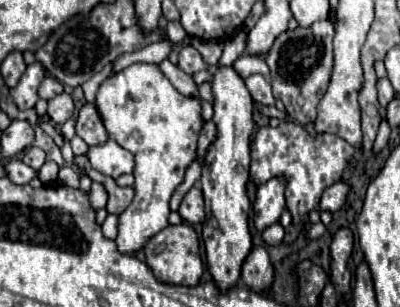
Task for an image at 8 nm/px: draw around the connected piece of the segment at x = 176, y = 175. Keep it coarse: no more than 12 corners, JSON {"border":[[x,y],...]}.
{"border":[[157,64],[111,74],[95,106],[135,156],[117,246],[135,254],[169,222],[197,156],[201,100]]}

